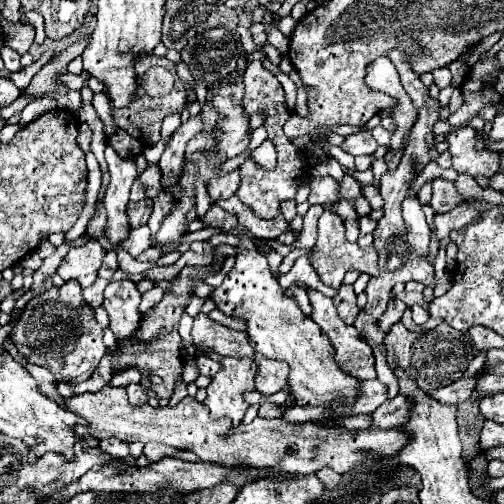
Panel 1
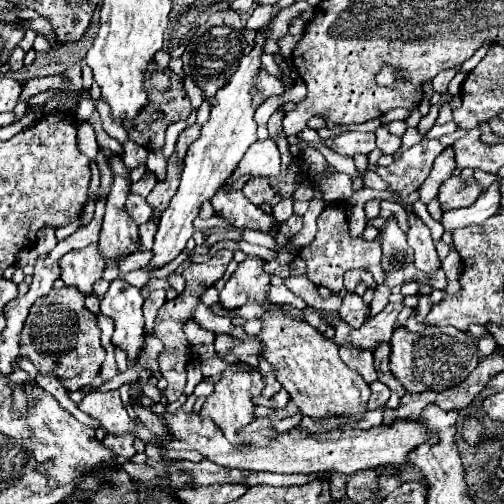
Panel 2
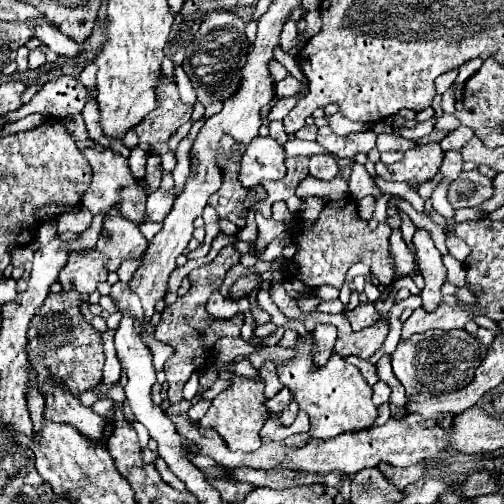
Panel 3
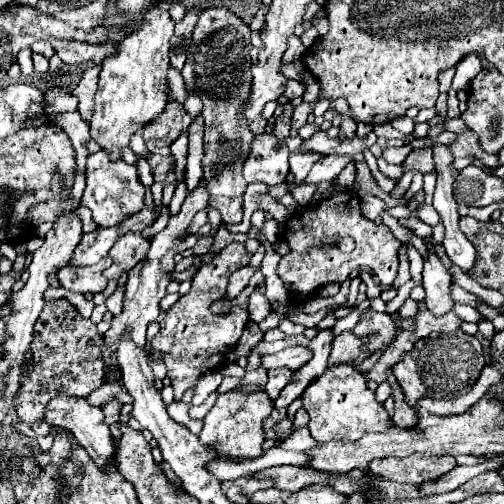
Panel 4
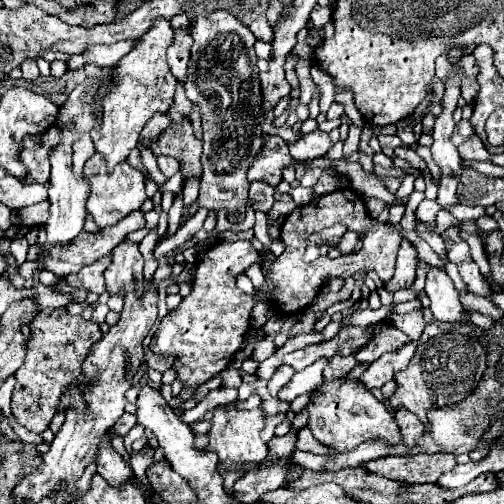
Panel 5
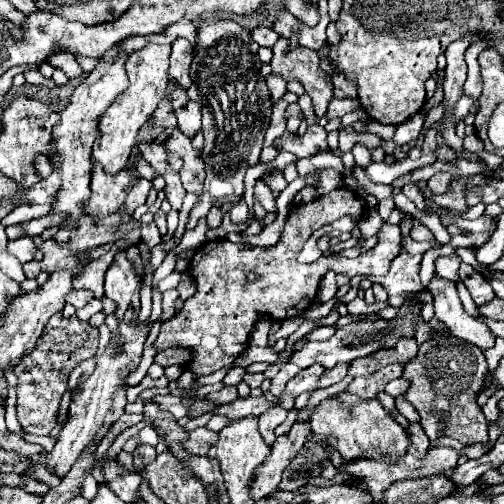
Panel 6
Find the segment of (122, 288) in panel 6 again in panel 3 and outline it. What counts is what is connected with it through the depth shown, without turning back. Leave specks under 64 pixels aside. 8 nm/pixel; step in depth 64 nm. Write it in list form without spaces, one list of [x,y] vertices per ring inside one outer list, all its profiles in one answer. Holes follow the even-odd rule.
[[[118,204],[112,206],[112,212],[106,214],[104,226],[96,244],[96,250],[100,250],[106,258],[106,270],[118,270],[118,266],[128,258],[138,258],[148,248],[146,238],[138,230],[138,224],[132,220],[126,220]]]

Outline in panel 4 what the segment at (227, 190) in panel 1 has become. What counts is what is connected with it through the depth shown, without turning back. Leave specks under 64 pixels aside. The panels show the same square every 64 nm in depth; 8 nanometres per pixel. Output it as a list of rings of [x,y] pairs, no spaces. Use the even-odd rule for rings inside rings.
[[[260,134],[252,140],[248,160],[244,162],[244,180],[280,184],[288,176],[288,148],[274,134]]]

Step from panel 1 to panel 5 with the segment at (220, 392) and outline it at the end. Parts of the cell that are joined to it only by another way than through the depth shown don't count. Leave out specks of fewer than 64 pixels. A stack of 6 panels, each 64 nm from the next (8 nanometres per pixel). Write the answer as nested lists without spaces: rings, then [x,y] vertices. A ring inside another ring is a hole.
[[[236,402],[230,404],[220,404],[212,410],[212,420],[210,420],[210,430],[208,430],[208,450],[216,452],[218,458],[226,464],[240,466],[244,462],[260,462],[268,454],[266,442],[260,438],[264,426],[266,426],[266,416],[264,408],[258,406],[254,410],[242,410],[236,408]]]

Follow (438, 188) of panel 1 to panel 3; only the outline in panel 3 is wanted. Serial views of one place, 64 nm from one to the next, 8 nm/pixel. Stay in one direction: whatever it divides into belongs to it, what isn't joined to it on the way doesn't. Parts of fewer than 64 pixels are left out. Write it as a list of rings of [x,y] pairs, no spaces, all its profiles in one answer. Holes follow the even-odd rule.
[[[476,168],[462,170],[448,186],[448,202],[454,208],[472,208],[492,196],[492,180],[482,176]]]

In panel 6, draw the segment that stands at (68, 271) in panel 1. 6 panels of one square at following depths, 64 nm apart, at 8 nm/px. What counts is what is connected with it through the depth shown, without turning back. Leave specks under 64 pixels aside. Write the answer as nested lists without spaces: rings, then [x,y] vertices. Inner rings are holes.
[[[114,246],[110,252],[106,252],[106,255],[102,256],[100,260],[92,260],[90,264],[86,264],[84,270],[80,272],[80,276],[74,276],[72,286],[76,290],[86,288],[94,294],[94,298],[102,298],[104,296],[104,274],[106,274],[108,266],[112,264],[116,250],[118,250],[118,246]]]

